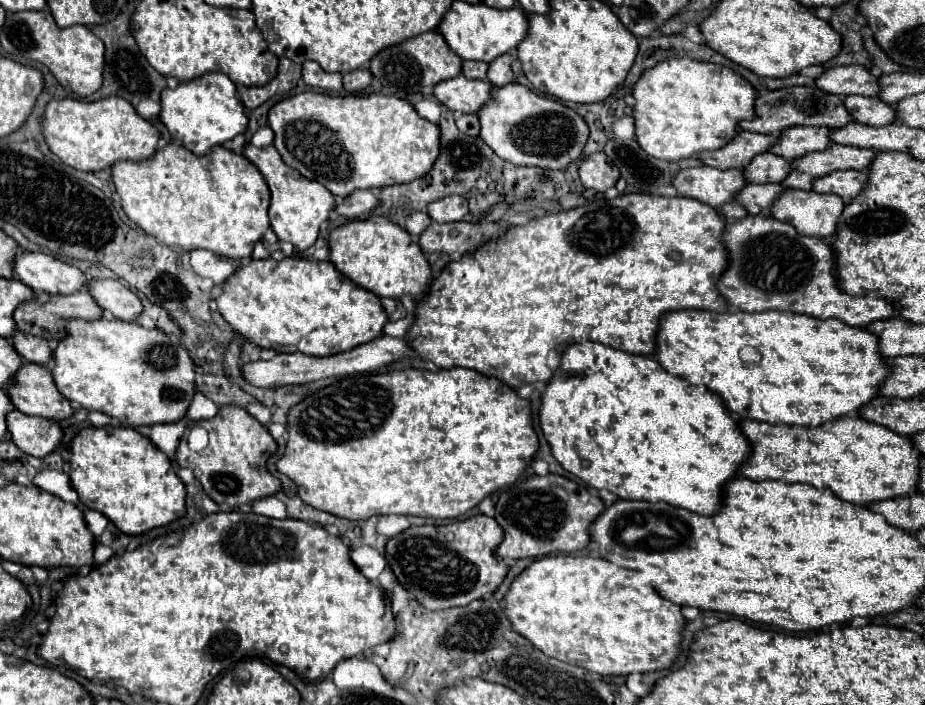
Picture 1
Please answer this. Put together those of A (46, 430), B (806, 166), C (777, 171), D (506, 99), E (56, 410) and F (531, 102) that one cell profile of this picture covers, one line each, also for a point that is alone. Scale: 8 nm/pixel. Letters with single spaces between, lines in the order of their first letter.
A
B
C
D F
E

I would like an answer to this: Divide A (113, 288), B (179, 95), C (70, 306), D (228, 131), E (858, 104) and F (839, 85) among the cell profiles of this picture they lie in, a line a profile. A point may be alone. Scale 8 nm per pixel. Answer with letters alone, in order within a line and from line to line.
A
B D
C
E
F

